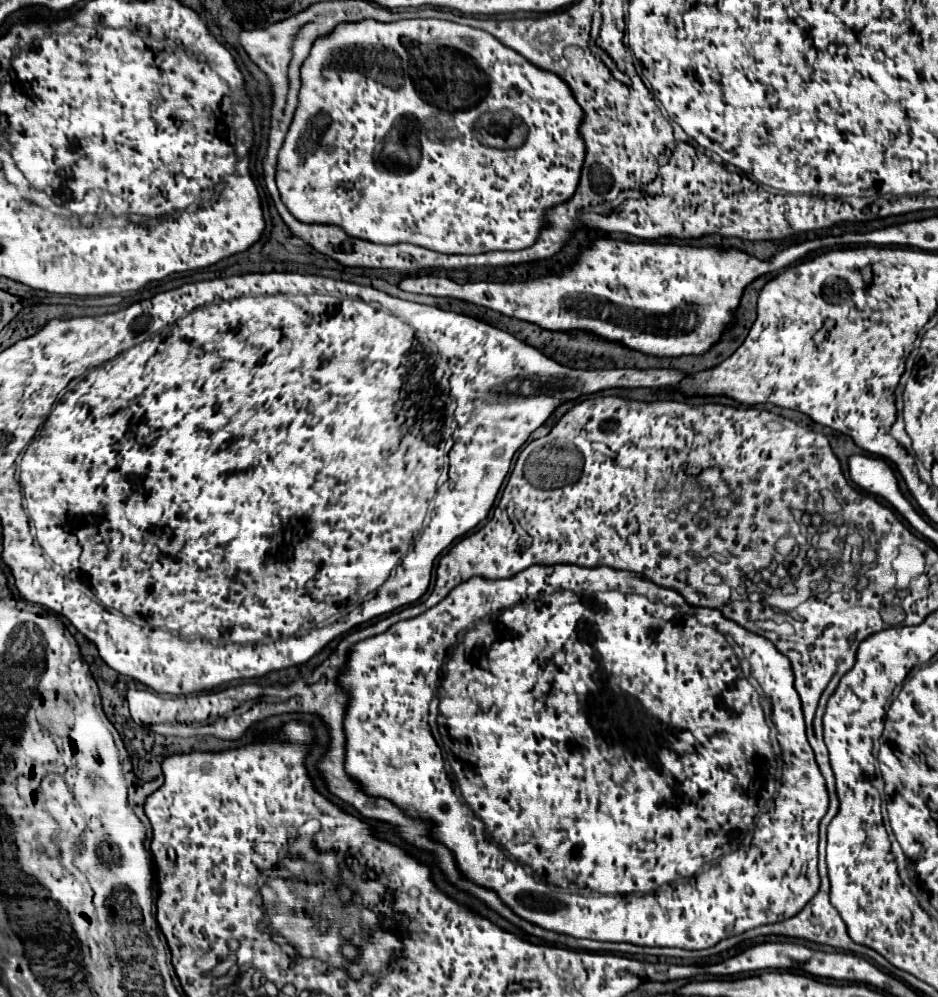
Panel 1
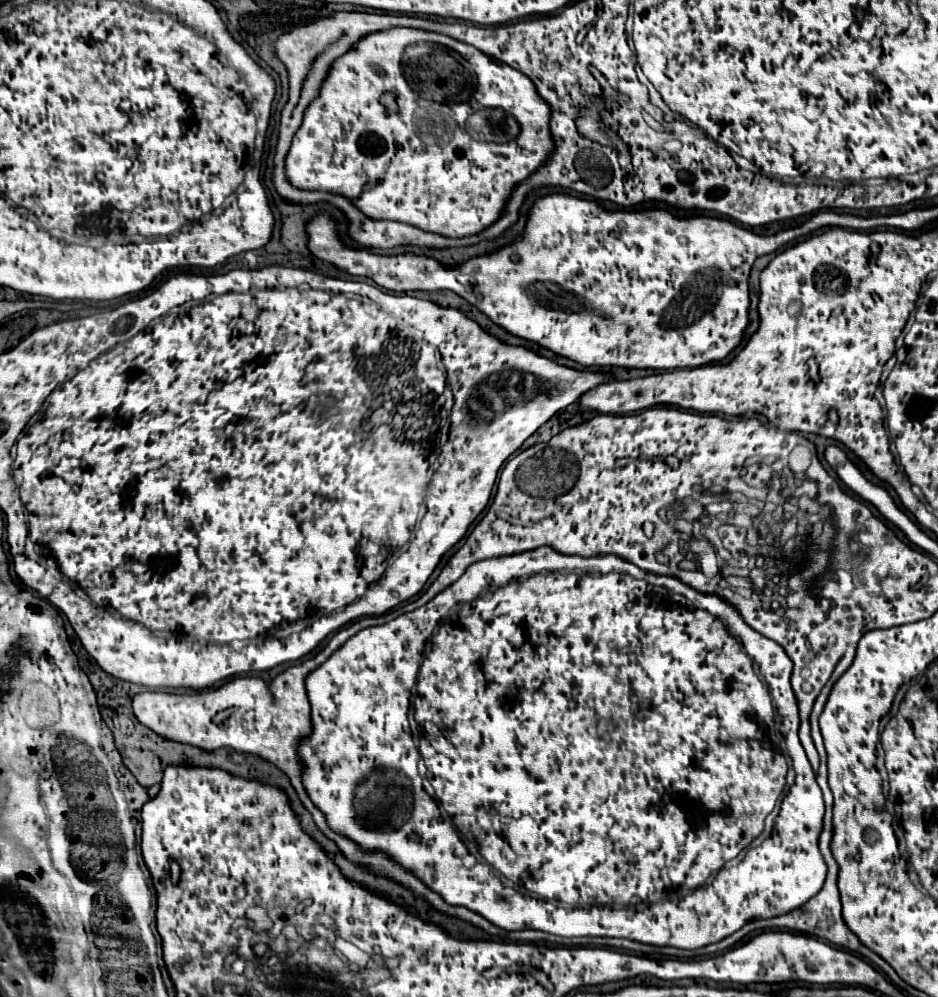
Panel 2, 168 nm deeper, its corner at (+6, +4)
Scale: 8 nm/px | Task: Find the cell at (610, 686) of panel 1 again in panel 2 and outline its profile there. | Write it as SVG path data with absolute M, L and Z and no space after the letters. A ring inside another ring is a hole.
M538 547L538 549L532 549L532 551L516 553L516 555L502 557L502 559L484 559L484 561L478 561L478 563L470 565L470 569L466 569L466 573L464 573L454 585L446 587L442 593L438 593L436 597L430 599L424 607L420 607L420 609L416 609L416 611L412 611L412 613L404 613L404 615L400 615L398 619L394 619L394 621L390 621L390 623L384 623L384 625L378 625L378 627L362 629L360 633L356 633L354 637L350 637L340 649L336 649L336 651L330 655L330 659L328 659L326 663L322 663L318 669L314 669L314 671L306 677L306 691L308 691L310 705L312 705L312 735L306 737L306 739L302 741L302 745L300 745L300 757L302 757L302 761L304 761L304 777L302 777L302 779L304 779L304 787L306 787L308 795L310 795L310 799L314 801L314 805L320 807L320 809L326 813L328 823L330 823L330 827L332 827L336 833L342 833L342 835L354 839L354 841L360 843L362 847L368 847L368 849L384 849L394 861L398 861L398 863L402 863L406 869L410 869L410 871L412 871L416 877L420 877L430 889L434 889L436 893L440 893L448 903L452 903L452 905L464 905L464 907L468 907L468 909L480 913L482 917L486 917L488 921L492 921L494 925L498 925L498 927L502 927L502 929L506 929L506 931L538 929L538 931L546 931L546 933L560 935L560 937L584 937L584 935L588 935L588 937L624 937L624 939L632 939L632 941L640 941L640 943L650 943L650 945L670 945L670 947L678 947L678 949L700 949L700 947L704 947L704 945L716 943L716 941L720 941L720 939L724 939L724 937L736 933L736 931L742 929L748 921L778 917L778 915L790 913L792 909L798 909L800 905L804 905L810 897L814 897L814 895L822 889L822 883L824 883L824 877L826 877L826 865L824 865L824 859L822 859L822 855L820 855L820 851L818 851L818 837L820 837L820 831L822 831L822 817L824 817L824 799L822 799L822 791L820 791L820 787L818 787L818 783L816 783L816 775L814 775L814 771L812 771L812 765L810 765L810 761L808 761L808 757L806 757L806 753L804 753L804 747L800 745L800 739L798 739L798 705L796 705L794 691L792 691L792 687L790 687L792 661L790 661L790 657L786 655L786 651L784 651L778 643L774 643L772 639L766 639L764 635L760 635L758 631L754 631L750 625L746 625L744 619L742 619L742 617L740 617L740 615L738 615L726 601L722 601L722 599L718 599L718 597L714 597L714 595L702 595L702 593L694 591L692 587L684 585L684 583L682 583L680 579L676 579L676 577L664 577L664 575L662 575L662 585L648 585L648 583L646 583L646 577L630 577L630 573L626 573L626 575L624 575L624 573L610 573L610 581L606 581L606 593L614 593L614 605L610 605L610 609L606 609L606 617L602 617L602 621L606 621L606 625L610 625L610 629L614 629L614 633L618 633L618 637L622 637L622 645L618 645L618 649L614 649L614 645L606 645L606 657L590 657L590 641L582 641L582 645L578 645L578 641L574 641L574 637L570 637L570 633L550 633L550 641L546 641L546 645L534 645L534 641L530 641L530 637L534 637L534 633L538 633L538 629L534 629L534 621L530 621L530 593L534 593L534 585L538 585L538 581L542 581L542 577L538 577L538 573L558 573L558 577L566 577L566 573L574 573L574 569L586 569L586 561L582 561L582 557L566 557L566 555L562 555L562 553L554 551L554 549L550 549L550 547ZM430 637L432 637L432 651L430 651L430 653L424 657L424 661L422 661L422 653L424 653L424 647L426 647L426 643L430 641ZM752 661L758 665L758 671L762 673L762 677L764 677L764 681L768 683L768 689L770 689L770 693L772 693L772 697L774 697L776 711L778 711L778 721L780 721L780 733L782 733L782 737L784 737L784 741L786 741L786 749L788 749L788 753L790 753L792 767L794 767L794 771L796 771L796 781L794 781L794 785L790 787L788 795L784 797L784 801L782 801L782 805L780 805L780 813L778 813L778 819L776 819L776 831L774 831L774 835L768 837L766 841L762 841L760 845L754 847L754 861L746 861L748 857L742 857L742 861L732 861L742 849L748 851L748 849L750 849L748 845L752 843L752 839L754 839L756 835L760 835L760 831L762 831L762 823L764 823L764 821L762 821L762 819L756 819L756 813L770 813L770 811L772 811L772 807L764 807L764 805L772 805L772 801L770 801L770 803L768 803L768 801L760 801L762 797L758 797L760 781L770 781L770 783L768 783L768 789L778 791L780 785L784 785L784 781L786 781L786 771L788 771L788 763L786 763L784 751L780 749L778 733L776 733L776 729L774 729L774 707L772 707L772 699L770 699L770 695L768 695L768 689L762 685L762 681L760 681L758 675L754 673L754 669L752 669ZM416 679L418 679L418 697L414 699L414 709L416 709L416 721L418 721L418 729L420 729L420 741L418 741L418 747L416 747L416 743L414 743L414 739L412 739L410 725L408 725L408 711L410 711L410 697L412 697L410 691L412 691ZM420 755L422 755L422 759L424 759L424 763L426 763L426 767L428 767L428 771L430 771L430 783L432 783L432 787L434 787L434 795L436 795L436 799L430 797L430 795L424 791L424 785L422 785L424 779L418 775L418 759L420 759ZM386 767L398 769L398 771L406 773L406 777L404 777L404 775L396 775L396 777L392 779L392 783L386 783L386 785L384 785L384 781L378 783L378 795L372 795L372 809L370 809L370 815L360 815L360 809L354 805L354 793L356 793L356 789L358 789L358 781L360 781L360 779L364 781L364 777L370 775L374 769L386 769ZM504 785L510 787L510 793L512 793L512 795L506 797L506 801L512 801L510 805L502 805L502 791L500 791L500 787L504 787ZM436 801L440 801L440 807L452 815L452 819L454 819L454 823L456 823L458 829L454 829L454 823L442 819ZM458 831L462 833L466 845L472 847L474 851L478 851L486 861L484 861L482 857L472 855L472 853L468 851L468 847L462 845L462 839L458 837ZM504 877L510 879L512 883L520 885L522 889L526 889L526 893L522 893L518 887L506 885L506 883L502 881Z

